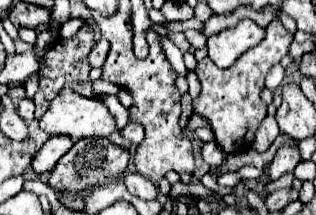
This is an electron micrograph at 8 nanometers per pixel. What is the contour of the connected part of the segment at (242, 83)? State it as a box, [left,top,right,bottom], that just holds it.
[193,17,293,153]

